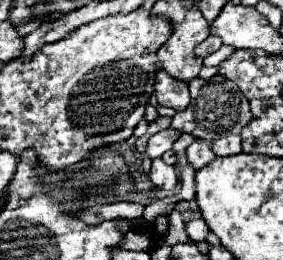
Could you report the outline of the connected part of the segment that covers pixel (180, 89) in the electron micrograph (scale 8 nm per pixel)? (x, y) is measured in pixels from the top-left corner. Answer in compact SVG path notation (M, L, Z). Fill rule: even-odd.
M159 69L157 79L155 79L155 97L161 105L171 107L175 111L185 111L191 103L189 87L181 81L175 81L163 69Z

